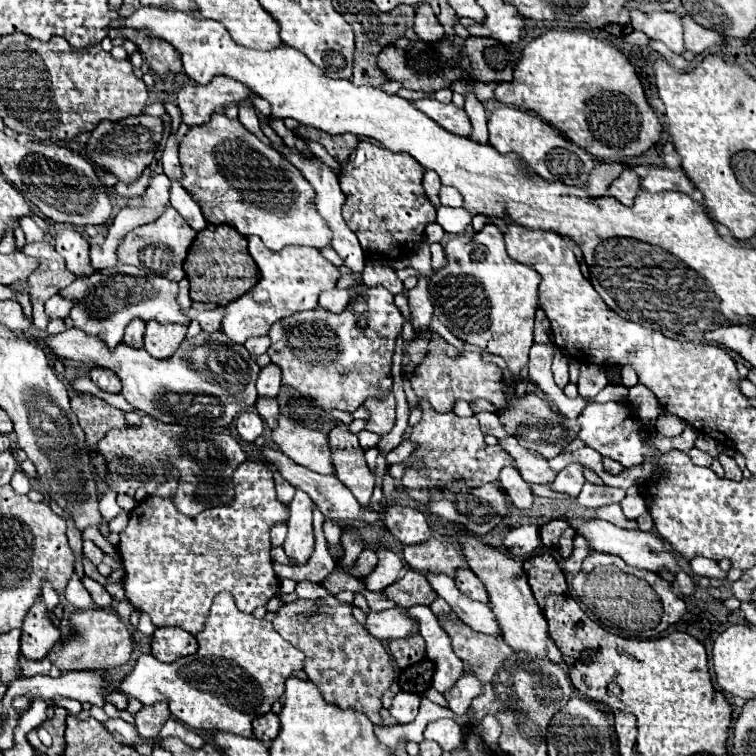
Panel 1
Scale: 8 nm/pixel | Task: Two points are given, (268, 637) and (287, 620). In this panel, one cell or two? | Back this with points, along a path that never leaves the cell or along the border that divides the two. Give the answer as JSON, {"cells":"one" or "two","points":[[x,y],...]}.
{"cells":"two","points":[[272,622],[276,632],[284,640],[287,640],[294,648],[304,653],[303,670]]}

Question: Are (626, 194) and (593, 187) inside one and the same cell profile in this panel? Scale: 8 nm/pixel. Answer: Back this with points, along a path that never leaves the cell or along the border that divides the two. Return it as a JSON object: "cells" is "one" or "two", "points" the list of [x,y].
{"cells":"two","points":[[607,195],[607,191],[610,189],[610,186],[614,183],[614,180],[617,180],[622,175],[622,172],[625,169],[627,169],[628,165]]}

